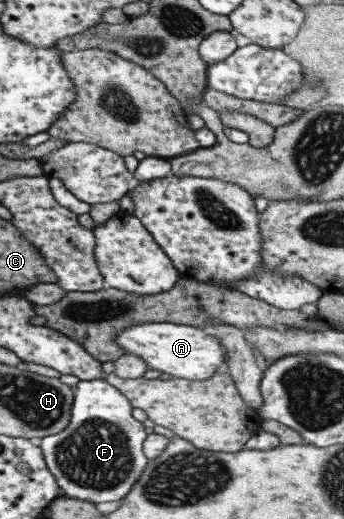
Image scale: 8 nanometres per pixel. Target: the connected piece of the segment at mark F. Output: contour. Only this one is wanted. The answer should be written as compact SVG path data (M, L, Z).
M78 380L73 391L70 420L62 431L40 438L40 452L46 470L53 476L60 495L90 503L104 503L122 499L130 492L134 481L141 476L147 460L142 452L142 442L147 436L142 423L132 418L128 400L105 380Z

